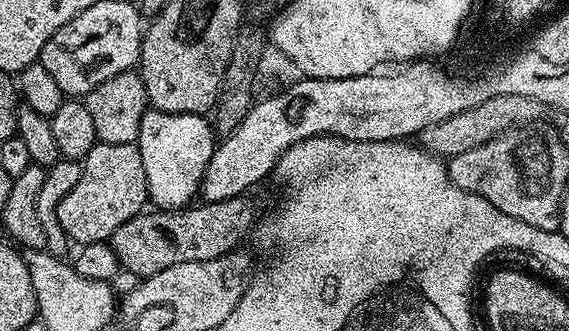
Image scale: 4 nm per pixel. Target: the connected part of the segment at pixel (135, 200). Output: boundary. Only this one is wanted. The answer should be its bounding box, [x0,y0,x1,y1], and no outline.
[57,142,149,245]

